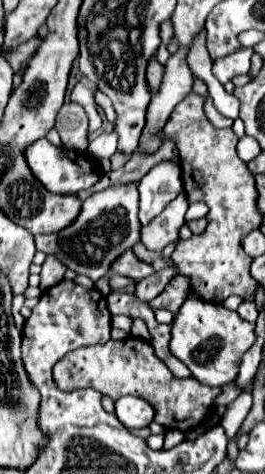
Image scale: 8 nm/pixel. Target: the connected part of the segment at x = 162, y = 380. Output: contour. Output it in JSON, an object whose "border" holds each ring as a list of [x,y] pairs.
{"border":[[[127,336],[123,340],[109,340],[101,346],[83,346],[69,352],[53,368],[53,380],[59,390],[71,392],[79,388],[93,388],[101,394],[119,400],[121,396],[139,396],[153,404],[155,422],[167,430],[189,432],[205,420],[213,410],[213,398],[221,392],[219,388],[209,388],[195,378],[175,378],[161,360],[157,360],[149,342]]]}

